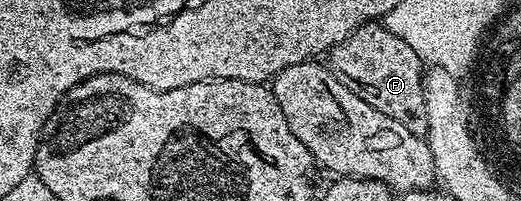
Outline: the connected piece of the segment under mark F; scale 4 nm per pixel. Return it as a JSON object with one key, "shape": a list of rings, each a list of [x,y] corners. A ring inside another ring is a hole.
{"shape":[[[381,22],[361,24],[343,43],[337,45],[328,53],[328,66],[334,72],[334,76],[342,82],[356,97],[368,101],[372,109],[380,109],[388,117],[400,121],[410,131],[421,132],[426,125],[426,102],[424,101],[424,60],[421,55],[411,49],[400,37],[396,37]]]}

